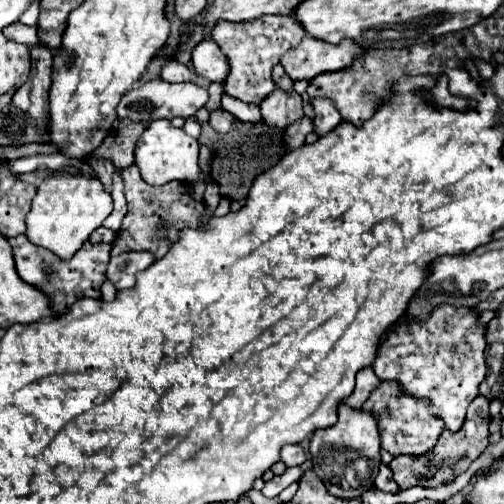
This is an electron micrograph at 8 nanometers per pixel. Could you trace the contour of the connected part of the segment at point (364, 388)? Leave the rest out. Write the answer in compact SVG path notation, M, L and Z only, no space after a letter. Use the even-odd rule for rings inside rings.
M371 366L359 370L357 372L357 386L355 386L353 394L343 400L343 404L351 406L351 408L361 408L363 402L369 398L369 394L379 386L379 382L381 380L375 376L375 372L373 372Z

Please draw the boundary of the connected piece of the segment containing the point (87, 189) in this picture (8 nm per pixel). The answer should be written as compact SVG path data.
M49 176L37 188L37 196L33 198L33 206L27 214L27 232L25 236L63 260L69 260L81 244L95 232L103 220L111 214L113 202L111 196L105 192L103 184L97 178L89 176Z

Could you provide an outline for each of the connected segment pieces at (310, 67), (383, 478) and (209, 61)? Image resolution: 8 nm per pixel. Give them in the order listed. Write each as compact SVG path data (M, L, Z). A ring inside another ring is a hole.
M305 36L297 48L289 50L281 58L281 66L291 80L311 80L317 74L351 66L351 62L361 58L361 54L363 50L349 40L343 40L341 44L329 44Z
M381 462L381 466L379 466L379 474L377 474L377 478L375 478L375 488L379 488L381 492L397 492L397 482L393 480L393 472L391 472L391 468L387 466L387 464L383 464Z
M209 38L201 40L193 48L193 64L199 76L205 76L213 82L223 82L229 72L227 58L221 54L219 46Z

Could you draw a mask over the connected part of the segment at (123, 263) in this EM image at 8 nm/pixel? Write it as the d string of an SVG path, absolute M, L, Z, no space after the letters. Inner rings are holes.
M127 252L111 258L107 268L107 280L113 282L117 290L133 288L135 286L135 274L145 270L153 264L153 254L147 252Z

